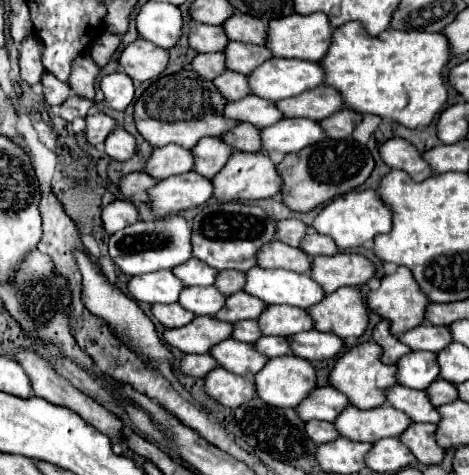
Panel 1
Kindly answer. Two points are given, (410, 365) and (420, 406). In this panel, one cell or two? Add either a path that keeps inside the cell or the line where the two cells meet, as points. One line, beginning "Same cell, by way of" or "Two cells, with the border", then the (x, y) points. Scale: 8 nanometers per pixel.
Two cells, with the border (399, 383), (402, 386), (407, 386), (408, 388), (413, 388), (416, 390), (426, 390)

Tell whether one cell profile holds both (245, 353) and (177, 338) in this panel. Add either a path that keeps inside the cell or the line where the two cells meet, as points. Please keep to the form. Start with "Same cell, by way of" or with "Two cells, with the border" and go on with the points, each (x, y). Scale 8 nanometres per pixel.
Two cells, with the border (209, 353), (209, 351), (216, 344), (219, 344), (220, 342), (223, 342), (224, 340), (227, 340), (228, 338), (232, 337)

